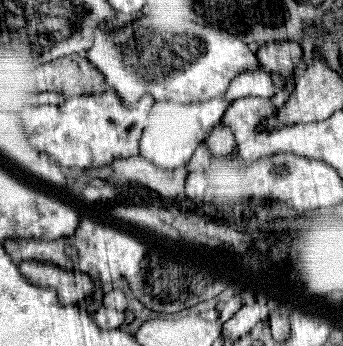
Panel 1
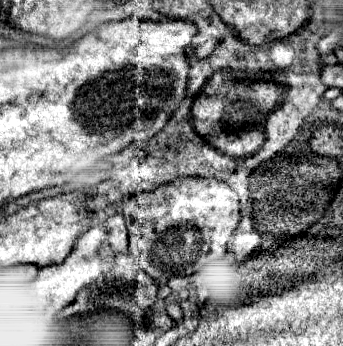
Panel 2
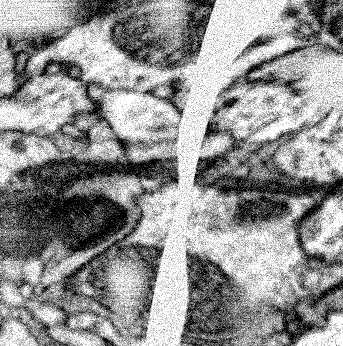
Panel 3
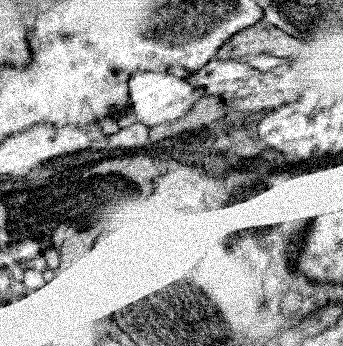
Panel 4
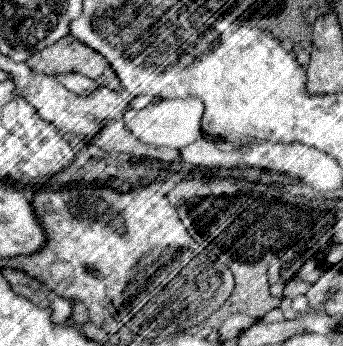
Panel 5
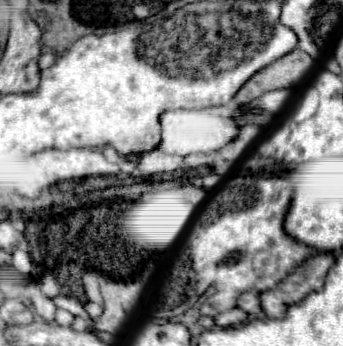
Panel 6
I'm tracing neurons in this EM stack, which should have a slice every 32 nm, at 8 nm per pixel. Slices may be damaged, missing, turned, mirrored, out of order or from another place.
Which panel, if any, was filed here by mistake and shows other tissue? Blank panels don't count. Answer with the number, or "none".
2

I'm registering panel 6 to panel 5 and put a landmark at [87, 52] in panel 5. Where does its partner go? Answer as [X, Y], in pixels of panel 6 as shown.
[273, 64]

